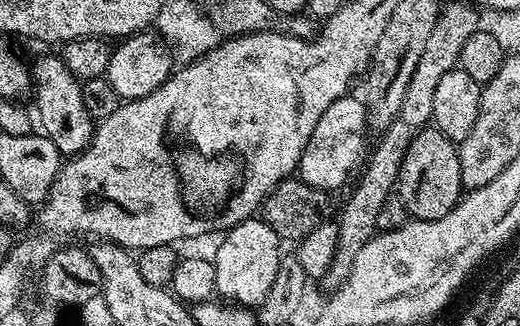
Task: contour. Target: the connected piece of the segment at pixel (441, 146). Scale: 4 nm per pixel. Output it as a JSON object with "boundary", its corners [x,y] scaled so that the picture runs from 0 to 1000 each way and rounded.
{"boundary":[[[833,387],[808,399],[771,503],[763,592],[785,653],[804,678],[846,672],[867,647],[888,604],[881,451]]]}

